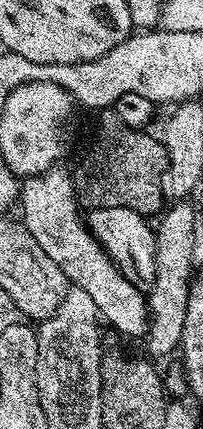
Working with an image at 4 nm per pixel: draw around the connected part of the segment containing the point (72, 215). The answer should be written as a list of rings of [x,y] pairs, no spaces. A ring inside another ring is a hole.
[[[54,167],[22,182],[17,202],[18,208],[23,208],[21,223],[29,235],[37,239],[37,247],[41,247],[41,251],[45,251],[45,255],[61,267],[68,282],[93,299],[95,309],[106,324],[108,321],[117,332],[127,337],[142,338],[149,320],[144,290],[138,289],[140,286],[112,261],[111,256],[100,247],[98,239],[91,234],[81,216],[81,206],[75,199],[72,174],[61,168]]]

